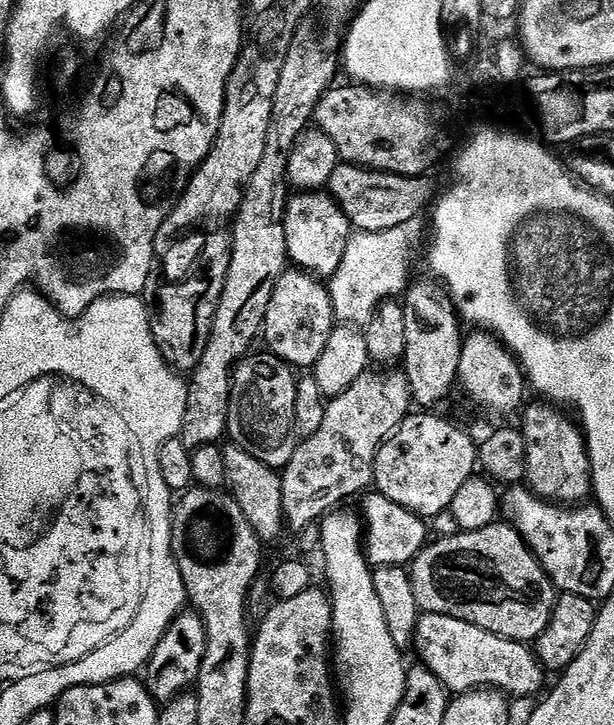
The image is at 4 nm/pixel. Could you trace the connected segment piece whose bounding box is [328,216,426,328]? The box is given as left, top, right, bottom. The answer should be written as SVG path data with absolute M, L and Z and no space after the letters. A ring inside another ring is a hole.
M416 217L390 230L355 231L348 237L342 263L329 279L333 317L343 325L363 328L381 301L403 295L410 284L408 272L416 246L426 230L423 217Z

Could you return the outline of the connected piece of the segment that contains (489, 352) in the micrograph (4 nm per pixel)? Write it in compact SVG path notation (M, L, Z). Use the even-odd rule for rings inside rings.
M476 330L473 333L473 336L463 337L462 358L458 362L456 375L459 391L464 391L465 398L488 416L515 417L525 403L524 369L521 368L519 360L491 332Z

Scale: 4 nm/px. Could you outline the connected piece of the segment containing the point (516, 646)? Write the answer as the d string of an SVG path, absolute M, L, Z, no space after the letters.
M426 612L416 623L414 649L420 655L419 663L429 668L449 693L499 690L509 697L532 696L544 684L546 673L535 651L516 640L490 634L482 626L450 618L446 614Z

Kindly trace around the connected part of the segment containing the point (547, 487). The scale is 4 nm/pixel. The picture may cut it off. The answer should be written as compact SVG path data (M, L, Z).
M548 402L529 403L523 409L518 427L526 442L527 487L541 500L561 506L576 506L589 499L592 492L592 463L588 457L588 443L577 421L567 411Z

